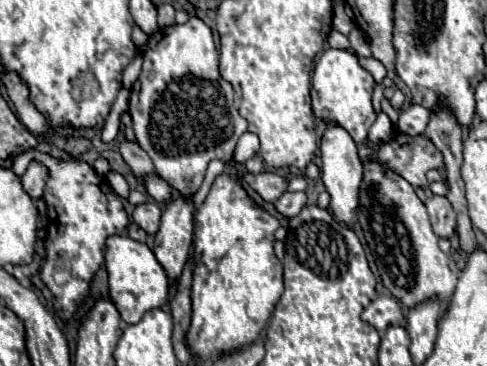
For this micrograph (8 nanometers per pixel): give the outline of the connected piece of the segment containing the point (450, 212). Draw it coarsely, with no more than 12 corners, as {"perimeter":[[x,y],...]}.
{"perimeter":[[446,197],[426,201],[430,223],[440,239],[452,239],[456,213]]}

